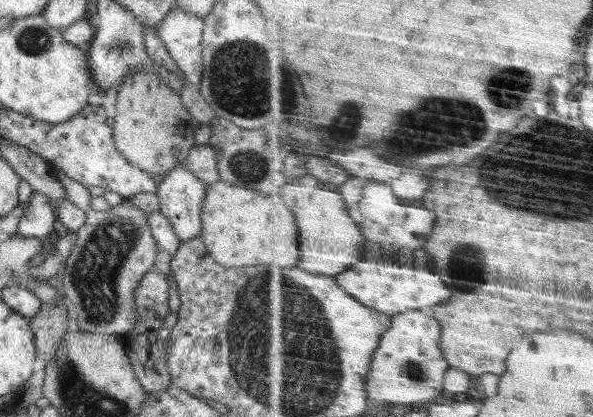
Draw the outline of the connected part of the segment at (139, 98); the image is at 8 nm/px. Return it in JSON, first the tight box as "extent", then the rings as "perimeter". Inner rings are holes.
{"extent":[112,68,200,178],"perimeter":[[[136,68],[136,70],[128,72],[118,86],[115,106],[116,116],[113,118],[114,125],[112,126],[113,139],[118,152],[128,162],[144,170],[152,178],[157,174],[162,174],[165,177],[172,170],[172,166],[185,163],[190,148],[194,146],[195,132],[200,123],[186,110],[187,108],[184,106],[180,95],[161,80],[158,74],[150,68]]]}

